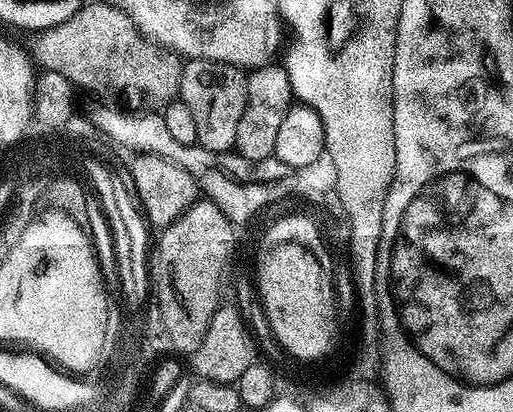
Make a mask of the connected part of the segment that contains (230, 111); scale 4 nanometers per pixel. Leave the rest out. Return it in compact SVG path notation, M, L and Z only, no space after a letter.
M186 60L180 74L178 95L188 106L196 121L197 144L204 150L229 152L236 142L236 126L240 126L240 114L248 100L247 73L243 69L215 60Z

